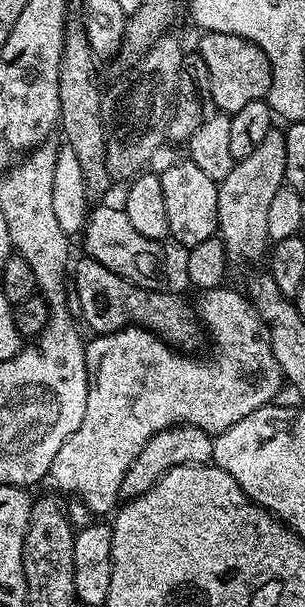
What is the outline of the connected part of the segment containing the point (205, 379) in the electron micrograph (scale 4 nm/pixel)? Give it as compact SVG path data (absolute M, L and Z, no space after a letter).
M229 288L203 289L199 293L199 317L208 336L209 333L213 336L213 354L206 361L196 361L193 355L182 355L157 334L140 327L103 333L86 344L85 360L90 364L87 411L83 411L83 423L75 427L51 463L47 478L47 485L53 488L50 490L83 499L95 515L112 514L121 497L123 475L127 475L127 467L135 463L135 455L143 451L143 443L147 443L151 435L173 425L199 427L216 435L227 431L231 423L247 419L251 411L259 411L259 407L272 405L278 400L283 374L275 359L275 351L271 349L269 329L248 296Z

